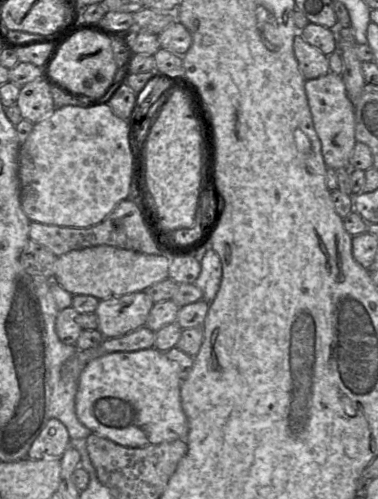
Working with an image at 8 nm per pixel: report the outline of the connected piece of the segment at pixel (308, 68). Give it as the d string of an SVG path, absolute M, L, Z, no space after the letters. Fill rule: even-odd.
M300 33L294 38L293 49L304 78L314 79L330 71L328 56L309 44Z

